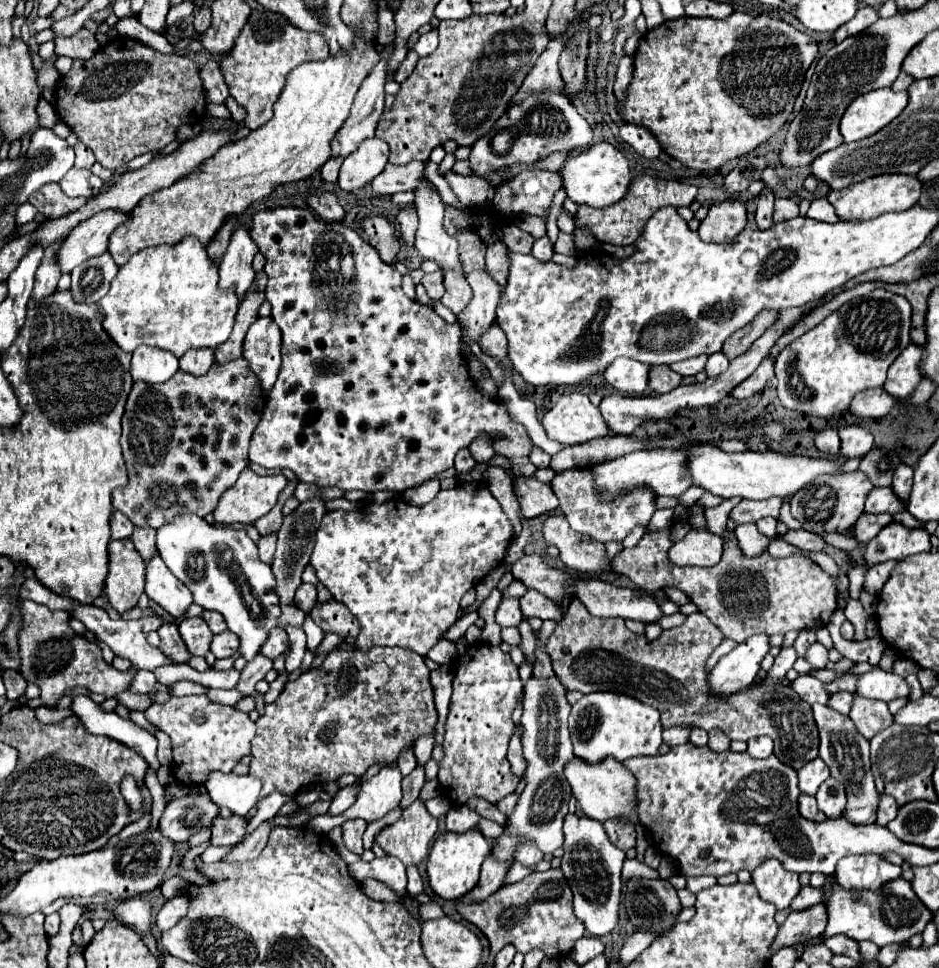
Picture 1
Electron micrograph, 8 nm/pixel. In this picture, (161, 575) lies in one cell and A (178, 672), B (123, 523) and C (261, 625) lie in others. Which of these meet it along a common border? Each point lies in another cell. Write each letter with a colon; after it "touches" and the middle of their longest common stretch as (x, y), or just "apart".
A: apart
B: apart
C: touches (175, 576)

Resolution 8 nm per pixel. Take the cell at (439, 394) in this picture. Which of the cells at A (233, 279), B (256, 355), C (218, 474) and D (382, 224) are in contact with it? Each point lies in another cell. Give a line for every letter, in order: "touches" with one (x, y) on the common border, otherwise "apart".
A: touches (253, 240)
B: touches (280, 354)
C: touches (260, 417)
D: touches (379, 255)

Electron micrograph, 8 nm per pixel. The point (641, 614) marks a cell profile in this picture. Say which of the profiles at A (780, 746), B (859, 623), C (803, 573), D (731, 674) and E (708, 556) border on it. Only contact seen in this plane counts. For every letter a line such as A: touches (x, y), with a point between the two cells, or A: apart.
A: touches (593, 614)
B: apart
C: touches (644, 590)
D: apart
E: apart

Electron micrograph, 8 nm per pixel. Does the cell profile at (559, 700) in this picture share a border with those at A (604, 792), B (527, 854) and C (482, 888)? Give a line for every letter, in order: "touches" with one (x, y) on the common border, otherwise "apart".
A: touches (565, 775)
B: touches (527, 839)
C: touches (499, 859)

